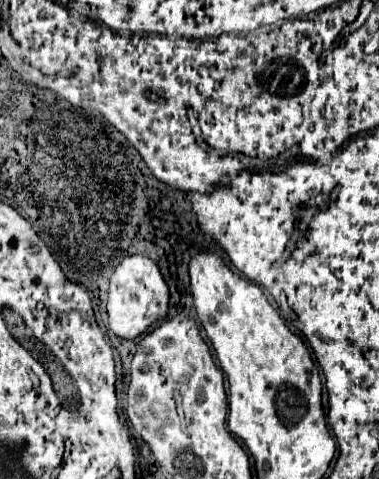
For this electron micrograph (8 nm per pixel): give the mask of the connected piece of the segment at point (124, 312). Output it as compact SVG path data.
M133 254L121 260L109 284L107 314L108 327L123 340L135 340L153 324L165 320L169 312L169 286L161 278L157 264L145 254Z

